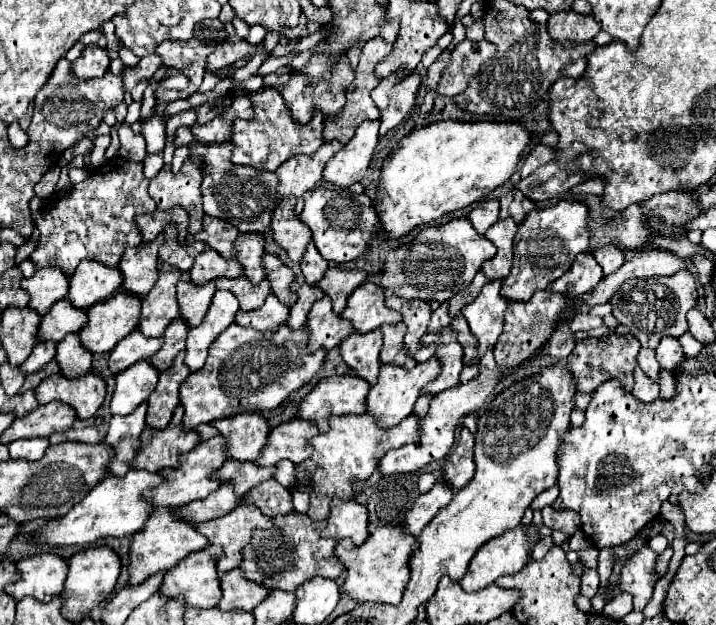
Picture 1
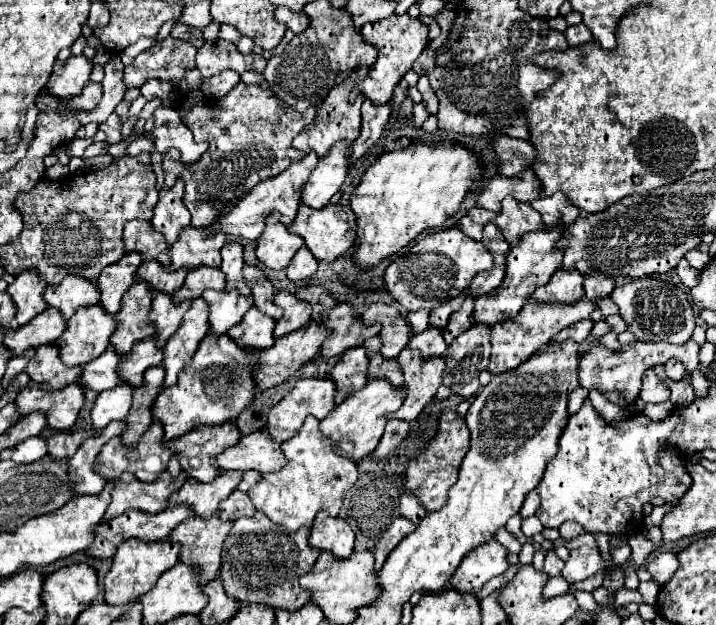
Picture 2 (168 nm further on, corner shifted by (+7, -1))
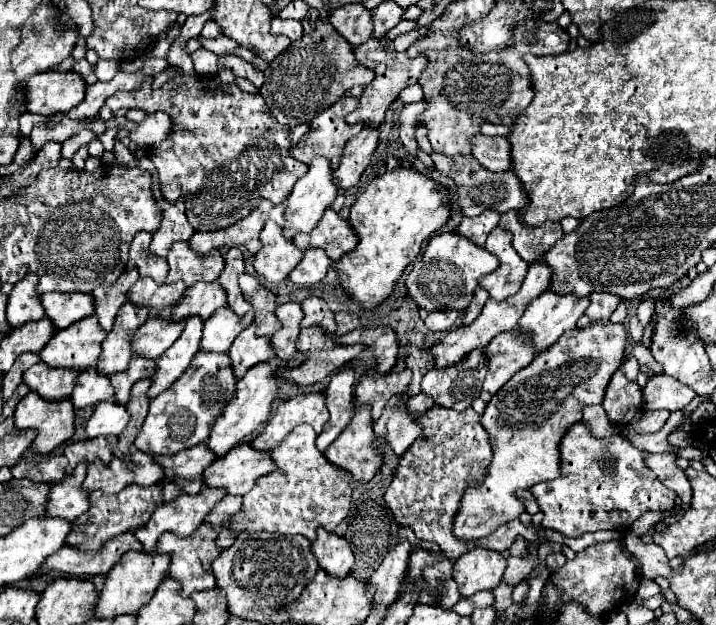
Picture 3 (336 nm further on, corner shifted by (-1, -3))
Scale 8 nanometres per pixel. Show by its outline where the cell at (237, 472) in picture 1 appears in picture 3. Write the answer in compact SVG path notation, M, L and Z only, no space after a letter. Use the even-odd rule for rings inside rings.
M207 487L197 495L183 493L157 507L149 523L135 531L137 539L143 543L143 551L153 551L153 545L165 531L173 531L177 535L191 535L197 531L197 527L225 495L227 491L211 491L211 487Z

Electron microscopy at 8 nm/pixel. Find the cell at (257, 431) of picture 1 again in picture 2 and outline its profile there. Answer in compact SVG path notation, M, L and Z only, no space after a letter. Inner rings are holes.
M233 421L215 427L195 429L175 441L169 441L167 447L177 455L181 469L199 483L209 483L217 477L219 469L211 465L213 457L223 453L227 447L235 445L241 439L241 433Z

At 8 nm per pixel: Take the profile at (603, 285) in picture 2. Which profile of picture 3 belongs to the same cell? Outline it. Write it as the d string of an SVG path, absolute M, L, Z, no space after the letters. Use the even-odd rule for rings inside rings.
M595 293L595 295L589 295L589 297L591 297L591 305L587 307L585 313L591 317L591 321L609 319L611 313L621 303L621 299L617 295L607 295L607 293Z

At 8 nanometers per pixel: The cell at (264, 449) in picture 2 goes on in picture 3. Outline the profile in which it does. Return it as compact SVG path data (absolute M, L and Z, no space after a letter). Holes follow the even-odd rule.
M241 443L225 457L215 459L207 471L203 471L203 479L209 487L225 487L231 495L245 495L259 477L269 475L273 469L275 461L271 453L255 451L249 443Z

